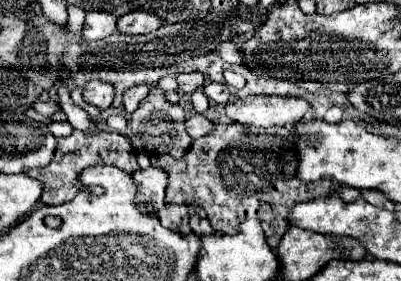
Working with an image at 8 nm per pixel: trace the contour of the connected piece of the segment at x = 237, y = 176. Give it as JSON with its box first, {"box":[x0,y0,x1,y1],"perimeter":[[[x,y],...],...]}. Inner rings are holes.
{"box":[151,123,340,249],"perimeter":[[[228,123],[228,125],[214,125],[214,129],[210,133],[206,133],[204,137],[196,139],[192,143],[192,147],[188,147],[188,153],[176,161],[170,155],[166,155],[166,168],[164,161],[160,155],[151,153],[151,165],[163,168],[168,173],[168,187],[166,187],[166,203],[172,205],[192,205],[192,207],[202,207],[208,213],[208,221],[212,225],[212,229],[216,233],[224,233],[224,235],[232,235],[240,231],[240,223],[248,221],[248,219],[256,219],[262,229],[264,235],[270,243],[272,249],[276,249],[276,245],[280,243],[284,231],[288,229],[288,209],[304,203],[304,201],[314,201],[318,197],[328,197],[328,195],[336,195],[336,189],[340,187],[338,183],[332,181],[318,181],[318,183],[304,183],[296,177],[296,153],[292,151],[292,147],[284,147],[288,145],[288,137],[276,137],[276,135],[254,135],[248,131],[250,127],[240,125],[240,123]]]}

